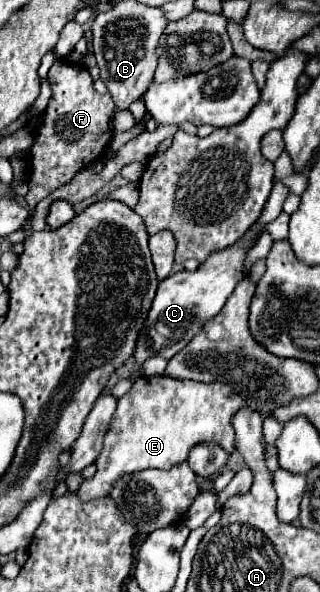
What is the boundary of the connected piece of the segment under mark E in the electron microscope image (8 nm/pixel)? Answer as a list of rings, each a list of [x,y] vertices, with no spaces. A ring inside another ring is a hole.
[[[150,376],[150,378],[138,378],[136,384],[118,400],[116,414],[112,416],[110,430],[104,438],[104,448],[96,460],[96,474],[90,480],[84,480],[80,484],[78,496],[82,500],[94,500],[110,496],[112,486],[124,476],[134,474],[146,468],[164,468],[168,470],[174,464],[180,464],[186,460],[186,454],[192,446],[198,442],[214,442],[218,446],[224,446],[228,454],[234,452],[234,430],[232,430],[232,418],[236,410],[242,406],[240,396],[208,396],[208,384],[196,384],[194,380],[172,380],[168,376]]]

